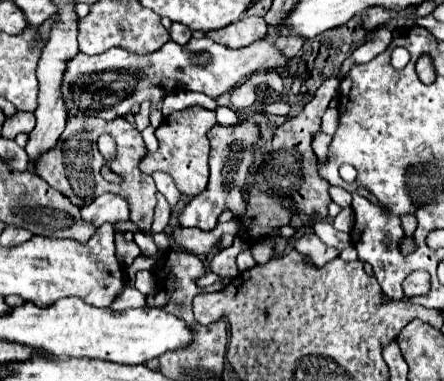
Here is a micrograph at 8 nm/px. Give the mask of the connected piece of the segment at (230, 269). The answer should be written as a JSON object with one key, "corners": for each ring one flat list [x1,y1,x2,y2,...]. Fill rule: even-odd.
{"corners":[[236,237,236,241,234,241,232,247,224,249,224,251,218,251,218,253,212,257,212,261,210,261,210,271,216,273,218,277,230,277,230,279,234,279,234,277,240,273,238,267,236,267,236,255,238,255,242,249,248,249,248,245,246,245,240,237]]}

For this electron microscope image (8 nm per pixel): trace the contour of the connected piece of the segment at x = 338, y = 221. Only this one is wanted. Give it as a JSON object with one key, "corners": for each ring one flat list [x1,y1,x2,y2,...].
{"corners":[[350,207,342,209,342,213,334,219,334,227,338,231,344,231,344,233,350,233,352,231,352,227,354,227,354,213,352,213]]}

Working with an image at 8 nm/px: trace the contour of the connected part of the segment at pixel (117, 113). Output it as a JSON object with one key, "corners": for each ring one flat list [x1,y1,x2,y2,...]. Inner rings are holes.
{"corners":[[206,37,192,39,184,47,174,41,168,41,160,51,150,55,136,55,114,47,108,53,94,57,78,53,72,61,68,61,68,69,62,81,62,95,66,101,68,115,92,115,110,121,128,115,132,105,140,105,142,101,158,103,168,93,174,93,178,89,198,91,216,99,222,93,234,89,238,81,250,77,254,71,286,67,288,61,290,59,286,59,282,51,278,51,266,39,260,39,240,49,228,49,224,45,212,43],[202,51,208,51,212,55,212,61,206,67,196,67,194,57]]}

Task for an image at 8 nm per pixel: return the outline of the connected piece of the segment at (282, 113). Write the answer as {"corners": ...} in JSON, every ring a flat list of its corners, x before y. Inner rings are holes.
{"corners":[[274,101,274,103,266,103,266,111,270,115,278,115,278,117,288,117,290,115,290,105,282,103,282,101]]}

